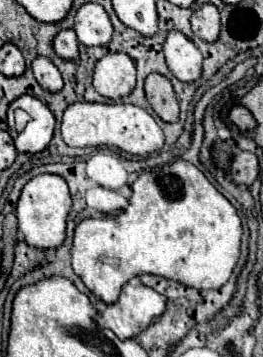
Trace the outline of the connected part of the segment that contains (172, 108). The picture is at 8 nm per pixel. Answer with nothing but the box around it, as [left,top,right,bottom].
[144,74,178,122]

